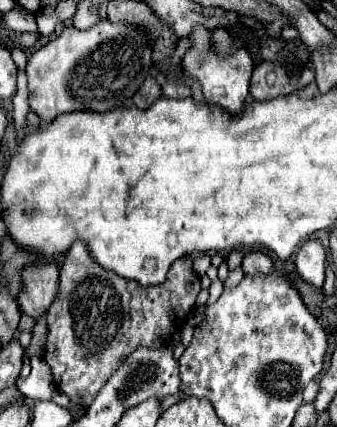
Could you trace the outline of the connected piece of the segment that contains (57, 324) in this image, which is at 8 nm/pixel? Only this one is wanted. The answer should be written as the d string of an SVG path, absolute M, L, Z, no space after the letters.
M74 243L68 251L64 265L60 269L60 293L58 299L48 309L48 339L44 347L44 361L50 365L56 387L68 395L72 403L78 403L82 407L90 407L90 403L96 399L98 391L104 387L104 383L120 369L124 359L134 351L134 347L164 347L170 343L174 331L182 329L190 309L196 303L196 295L200 291L200 277L192 269L192 259L182 257L172 263L168 277L162 285L156 287L160 293L158 297L150 299L148 291L150 287L142 287L138 281L124 279L116 275L114 271L104 269L102 265L94 263L94 259L88 257L84 243Z

